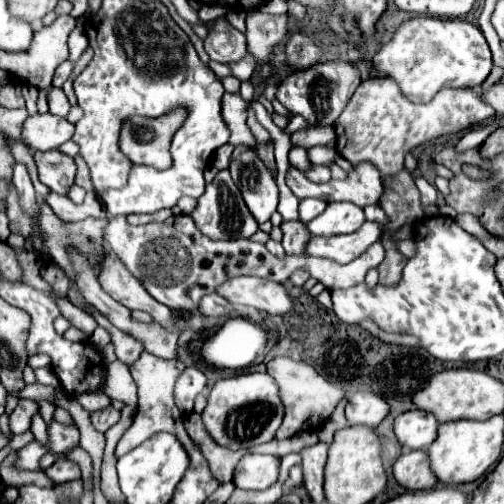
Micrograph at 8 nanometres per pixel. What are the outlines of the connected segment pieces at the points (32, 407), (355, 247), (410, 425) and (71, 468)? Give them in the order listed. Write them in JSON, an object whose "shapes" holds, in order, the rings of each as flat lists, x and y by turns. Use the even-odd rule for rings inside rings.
{"shapes":[[[19,400,17,408,9,416,9,428,13,434,23,434,31,426,31,416,37,412,37,404,33,400]],[[367,222,363,224,363,228,359,228,359,232,353,232,353,234,311,236,311,240,305,246,305,254,347,264,355,260,355,256,361,256,379,238,381,238,381,226,377,222]],[[409,410,395,418,395,434,409,450,427,450,437,438,439,420,425,410]],[[59,460,55,462,53,466,49,466,45,470,45,474,55,480,55,484,63,484,63,482,69,482,69,480,77,480,81,478,81,472,79,472,79,466,71,460]]]}

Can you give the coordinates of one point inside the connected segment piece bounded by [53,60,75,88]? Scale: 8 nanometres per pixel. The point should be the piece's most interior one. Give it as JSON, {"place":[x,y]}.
{"place":[63,72]}

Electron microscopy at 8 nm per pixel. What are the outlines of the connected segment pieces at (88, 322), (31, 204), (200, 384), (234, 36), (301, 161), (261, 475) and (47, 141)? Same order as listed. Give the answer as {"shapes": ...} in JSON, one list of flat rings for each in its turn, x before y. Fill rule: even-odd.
{"shapes":[[[63,300,61,308,63,308,63,316,65,316,73,326,77,326,79,330,83,330,83,332,87,332,87,334,93,334,93,330,97,328,97,322,95,322,95,318,93,318,91,314,75,308,75,306,73,306,71,302,67,302,67,300]],[[17,162,15,164,15,172,13,172,13,184,21,196,21,204,23,204,23,210,31,216,37,214,37,208,35,208,35,188,31,184,31,178,27,174,27,168,25,164]],[[185,368,175,384,175,402,183,414,193,412,193,402,201,392,207,392,207,376,199,368]],[[219,18,215,28,205,38,205,50,211,60,235,62,245,56,247,44,245,44,245,36,241,32,237,32,227,20]],[[293,146,293,148,289,150,289,164,297,166,299,170,309,168,311,162,307,160,307,152,305,152,305,148,301,148,301,146]],[[247,454,235,468,233,484,241,490,265,490,279,480,281,460,277,456]],[[37,114,23,124,23,138,33,150,57,150,61,144,73,138,75,126,65,118,53,114]]]}

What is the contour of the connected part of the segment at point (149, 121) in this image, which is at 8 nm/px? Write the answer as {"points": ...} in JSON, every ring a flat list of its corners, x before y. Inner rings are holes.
{"points":[[183,110,171,112,171,116,161,118,131,116,121,126,119,134,121,152,133,164,147,164,159,170,169,168,171,166,169,144,179,124,183,124,183,116,185,116]]}

